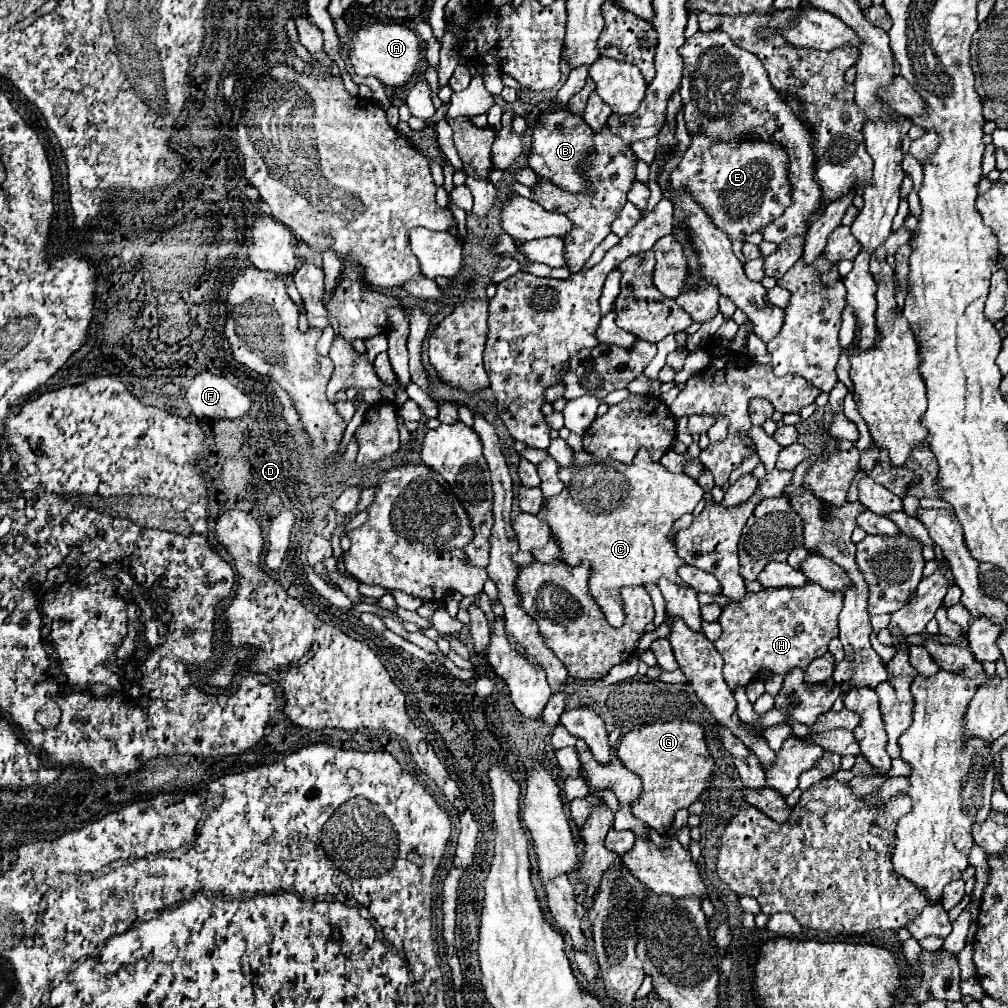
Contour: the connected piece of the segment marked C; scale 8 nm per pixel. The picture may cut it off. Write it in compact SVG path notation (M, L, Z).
M584 450L574 456L574 466L560 468L564 490L558 498L550 498L544 504L546 522L562 546L562 560L566 564L590 562L590 594L596 598L606 620L620 628L626 620L620 598L622 588L656 584L660 578L684 584L678 576L684 560L676 554L676 544L668 534L678 518L694 512L704 490L694 478L674 474L660 462L654 462L646 450L638 450L630 466L602 460Z

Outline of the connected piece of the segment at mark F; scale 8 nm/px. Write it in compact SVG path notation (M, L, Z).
M202 372L186 390L186 400L198 420L236 420L250 412L252 400L226 378Z

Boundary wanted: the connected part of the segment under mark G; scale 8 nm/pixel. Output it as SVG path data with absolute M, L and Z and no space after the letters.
M686 720L656 722L628 732L618 746L618 758L628 770L642 778L642 796L632 804L632 814L660 834L668 832L680 808L688 808L700 798L712 784L714 770L718 768L708 752L704 726Z

